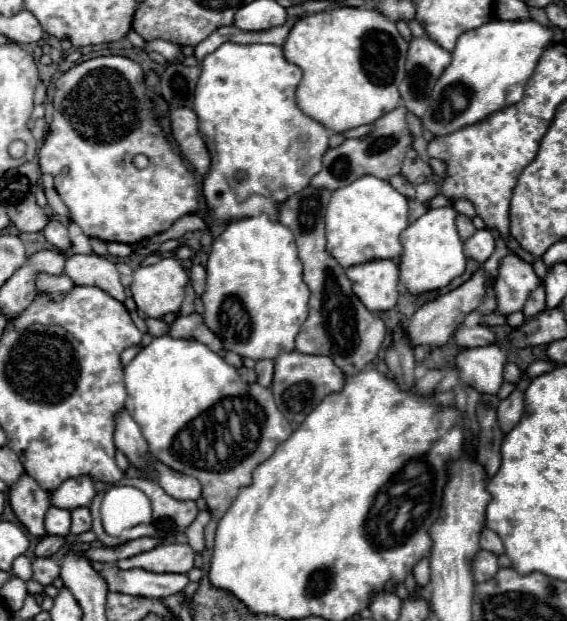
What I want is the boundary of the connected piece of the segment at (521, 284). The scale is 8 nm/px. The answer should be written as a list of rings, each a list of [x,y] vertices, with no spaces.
[[[507,254],[499,262],[499,276],[495,280],[497,310],[505,316],[523,308],[529,292],[537,288],[539,278],[531,264],[525,264],[517,254]]]

